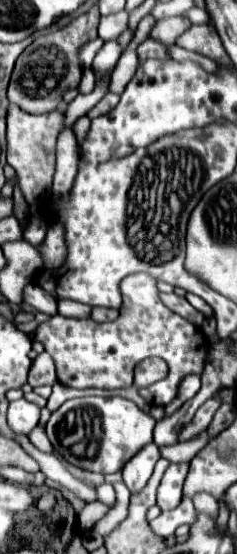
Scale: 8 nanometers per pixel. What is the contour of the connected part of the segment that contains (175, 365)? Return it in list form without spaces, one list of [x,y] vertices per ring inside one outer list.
[[[134,273],[122,279],[122,307],[116,321],[96,323],[92,319],[68,319],[54,315],[40,323],[32,333],[32,339],[44,343],[46,353],[52,355],[58,381],[76,389],[100,387],[100,389],[122,389],[132,387],[134,367],[146,357],[162,357],[168,363],[168,375],[152,383],[138,393],[156,407],[166,407],[180,389],[180,383],[188,375],[202,375],[210,351],[210,341],[200,327],[192,325],[180,315],[174,315],[162,301],[158,281],[148,273]]]

